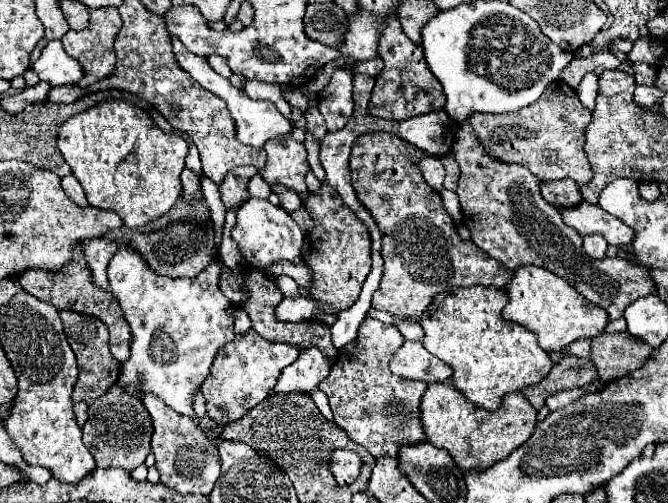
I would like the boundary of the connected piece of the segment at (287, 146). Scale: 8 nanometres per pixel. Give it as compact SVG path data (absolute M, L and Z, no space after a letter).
M290 133L285 139L267 141L265 151L267 163L263 169L259 169L259 175L267 181L267 185L285 185L287 189L295 191L301 201L307 201L309 191L305 185L305 175L309 173L309 163L305 147L293 141Z

